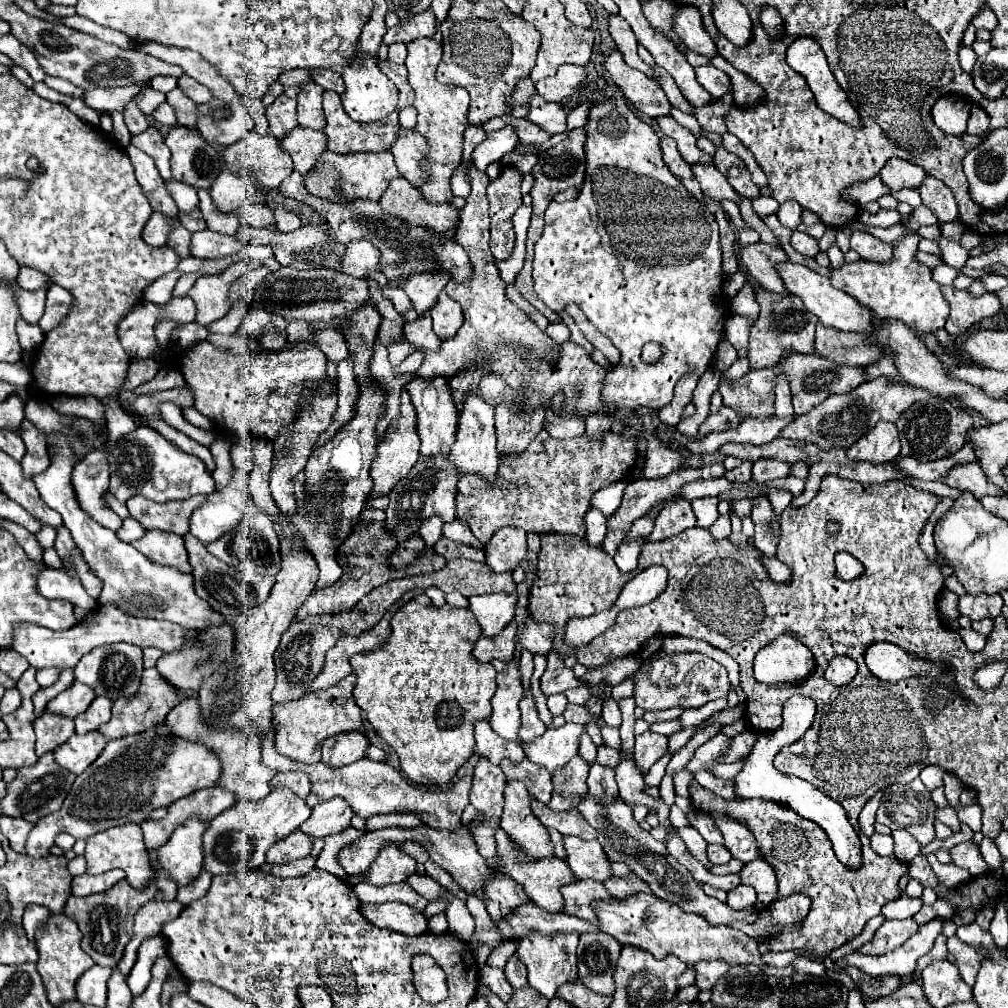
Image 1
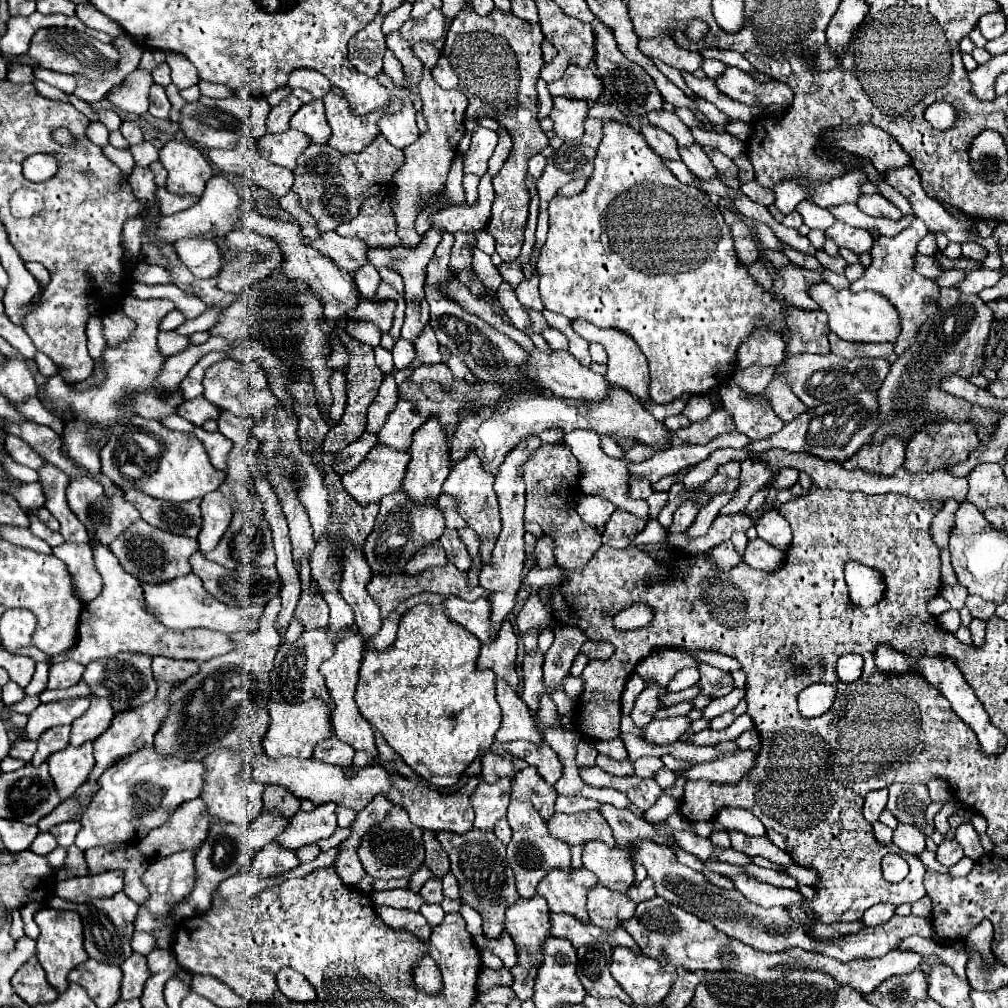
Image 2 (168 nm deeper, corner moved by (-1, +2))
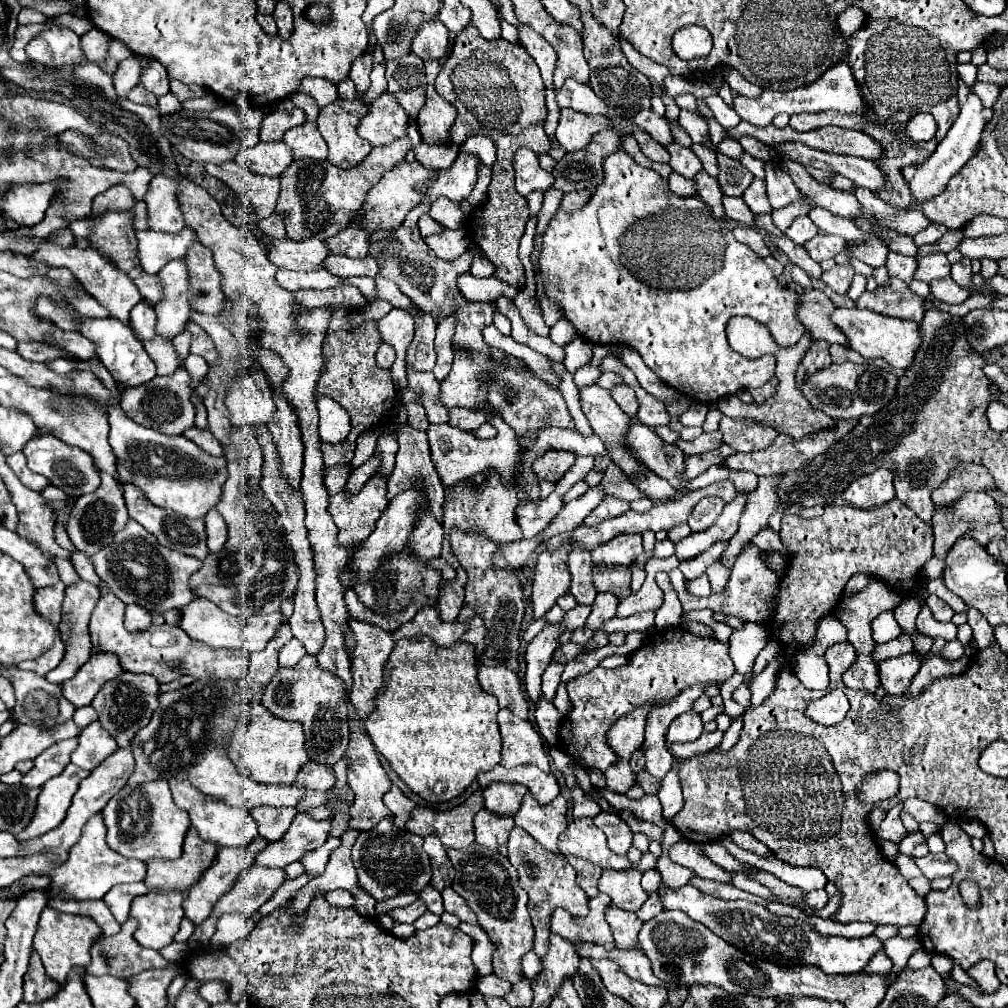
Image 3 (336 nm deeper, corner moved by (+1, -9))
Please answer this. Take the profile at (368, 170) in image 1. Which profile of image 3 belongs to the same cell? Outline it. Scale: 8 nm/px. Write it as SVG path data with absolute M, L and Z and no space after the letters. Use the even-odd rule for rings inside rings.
M400 137L390 145L374 147L370 155L352 169L340 169L328 161L312 161L312 159L292 161L292 165L280 175L282 187L276 205L276 213L284 217L286 237L290 239L314 237L326 241L334 237L338 231L346 229L350 217L356 215L356 211L362 207L370 187L374 187L386 171L398 165L410 149L412 149L410 137Z

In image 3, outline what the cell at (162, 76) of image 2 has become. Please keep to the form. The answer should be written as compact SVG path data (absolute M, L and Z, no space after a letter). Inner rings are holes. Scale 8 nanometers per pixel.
M142 59L142 75L140 75L140 83L154 93L156 97L170 93L170 79L166 69L156 61L156 59Z

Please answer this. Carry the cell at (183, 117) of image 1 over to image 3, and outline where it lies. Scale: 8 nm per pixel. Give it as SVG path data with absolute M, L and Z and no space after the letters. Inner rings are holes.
M172 93L158 97L158 111L160 111L162 115L174 113L174 111L178 111L180 107L182 107L182 105L180 105L180 101L178 101L178 99L176 99Z

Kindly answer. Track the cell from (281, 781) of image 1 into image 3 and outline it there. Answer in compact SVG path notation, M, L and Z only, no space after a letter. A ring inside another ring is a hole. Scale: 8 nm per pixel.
M254 807L250 811L252 819L256 821L258 825L258 833L268 841L268 843L274 843L278 839L284 837L284 833L288 831L294 815L296 815L296 809L292 807Z

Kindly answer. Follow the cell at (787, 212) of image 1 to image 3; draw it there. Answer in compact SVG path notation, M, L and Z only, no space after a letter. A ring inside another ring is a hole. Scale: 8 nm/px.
M766 163L766 185L768 185L768 199L772 209L780 209L786 207L792 201L808 201L806 197L802 197L802 193L794 187L792 179L788 173L784 173L782 169L774 167L772 163Z

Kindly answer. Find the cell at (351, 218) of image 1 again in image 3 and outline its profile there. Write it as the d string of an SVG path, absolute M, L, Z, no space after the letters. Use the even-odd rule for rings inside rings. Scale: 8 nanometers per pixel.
M272 213L268 219L262 219L262 221L258 223L258 229L260 229L264 235L270 235L270 237L274 237L274 239L286 237L286 235L284 235L284 227L282 227L282 219L278 219L276 213Z

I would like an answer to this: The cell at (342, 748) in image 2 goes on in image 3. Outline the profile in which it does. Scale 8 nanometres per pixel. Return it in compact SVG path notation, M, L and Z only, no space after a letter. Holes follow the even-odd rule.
M308 761L294 781L296 787L312 789L312 791L328 791L334 787L334 771L326 769L314 761Z

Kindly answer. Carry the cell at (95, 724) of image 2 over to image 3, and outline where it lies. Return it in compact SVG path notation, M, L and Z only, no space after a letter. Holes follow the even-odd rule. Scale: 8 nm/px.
M90 723L82 733L80 733L80 745L72 755L72 763L92 771L96 769L106 757L110 757L118 745L114 743L114 739L110 739L110 735L106 731L102 731L100 723Z

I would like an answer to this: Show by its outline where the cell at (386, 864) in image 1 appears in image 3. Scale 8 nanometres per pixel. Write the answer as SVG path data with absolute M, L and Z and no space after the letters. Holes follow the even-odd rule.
M382 819L378 827L360 833L352 847L352 861L358 871L358 883L376 901L384 901L404 891L420 893L432 877L430 859L422 849L422 837L408 831L402 831L400 835L396 833L400 831L392 825L392 819Z

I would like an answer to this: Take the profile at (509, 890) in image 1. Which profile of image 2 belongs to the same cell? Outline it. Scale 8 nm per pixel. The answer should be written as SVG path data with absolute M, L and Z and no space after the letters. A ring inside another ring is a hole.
M534 894L532 898L518 898L512 906L506 908L504 914L504 930L512 936L516 950L518 950L518 964L510 968L512 974L512 990L520 1000L528 1000L532 996L532 986L536 978L536 968L540 966L540 944L544 942L548 934L548 904L540 894Z

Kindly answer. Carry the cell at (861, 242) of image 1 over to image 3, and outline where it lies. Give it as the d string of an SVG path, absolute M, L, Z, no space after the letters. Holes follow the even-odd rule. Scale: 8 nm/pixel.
M818 233L808 243L804 243L804 249L808 251L808 255L814 261L824 261L824 259L832 259L834 255L838 255L844 249L844 245L846 245L846 241L842 237Z

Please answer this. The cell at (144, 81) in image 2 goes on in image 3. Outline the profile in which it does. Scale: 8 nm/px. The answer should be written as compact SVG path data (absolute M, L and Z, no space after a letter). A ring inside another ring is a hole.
M136 55L130 57L132 59L124 59L122 63L118 63L118 69L114 73L114 87L122 97L126 97L128 91L140 83L140 61Z

